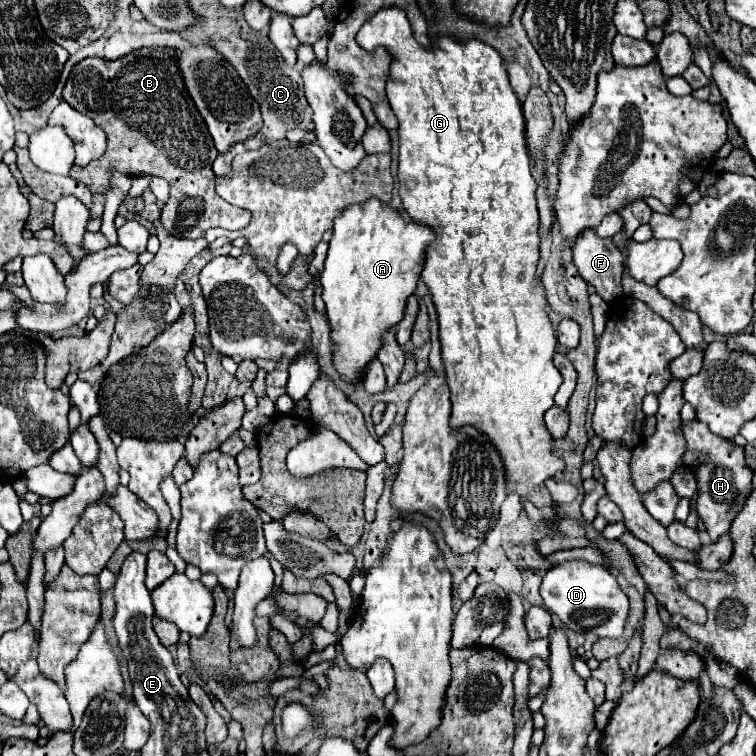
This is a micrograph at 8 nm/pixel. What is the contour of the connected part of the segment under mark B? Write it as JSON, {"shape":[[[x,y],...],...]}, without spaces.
{"shape":[[[140,48],[112,62],[104,58],[84,58],[70,72],[70,78],[64,86],[64,100],[78,112],[88,114],[108,136],[108,146],[100,160],[94,160],[88,166],[74,164],[70,170],[70,176],[76,180],[84,180],[93,195],[104,194],[108,190],[111,170],[128,176],[150,174],[160,176],[170,184],[170,200],[162,208],[160,222],[172,236],[200,238],[208,228],[214,226],[226,230],[242,230],[250,224],[252,214],[248,210],[228,204],[214,192],[212,162],[218,154],[206,122],[202,120],[194,100],[186,90],[182,72],[178,68],[178,56],[172,48]]]}

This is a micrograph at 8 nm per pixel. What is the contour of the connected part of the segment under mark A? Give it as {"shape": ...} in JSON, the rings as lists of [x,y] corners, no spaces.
{"shape":[[[376,198],[346,206],[344,212],[334,220],[330,248],[320,282],[322,298],[326,302],[326,318],[332,330],[330,336],[334,342],[334,366],[344,380],[356,382],[362,378],[364,366],[376,358],[382,334],[402,320],[406,300],[416,290],[420,272],[424,268],[426,250],[434,240],[436,234],[432,234],[430,226],[404,218],[404,214]]]}

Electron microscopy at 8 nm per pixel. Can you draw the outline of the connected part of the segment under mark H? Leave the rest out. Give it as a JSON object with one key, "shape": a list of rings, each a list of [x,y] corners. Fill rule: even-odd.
{"shape":[[[694,420],[690,424],[682,424],[682,432],[684,438],[688,440],[688,456],[684,458],[684,464],[698,468],[696,470],[696,480],[700,486],[698,516],[704,520],[706,532],[714,542],[728,532],[732,524],[732,516],[736,516],[740,504],[744,504],[744,498],[752,490],[752,470],[744,462],[744,450],[734,442],[720,440],[716,434],[708,432],[706,424]],[[700,444],[704,446],[700,448]]]}

